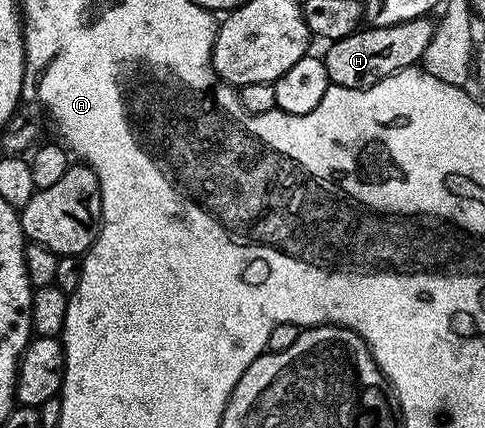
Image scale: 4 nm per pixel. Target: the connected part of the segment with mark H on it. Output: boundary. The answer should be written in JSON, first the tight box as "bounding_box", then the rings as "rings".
{"bounding_box":[322,16,437,88],"rings":[[[419,16],[385,28],[365,27],[346,38],[333,40],[322,52],[326,74],[332,84],[343,88],[369,88],[399,68],[411,68],[421,63],[423,52],[430,44],[437,25],[428,16]]]}

